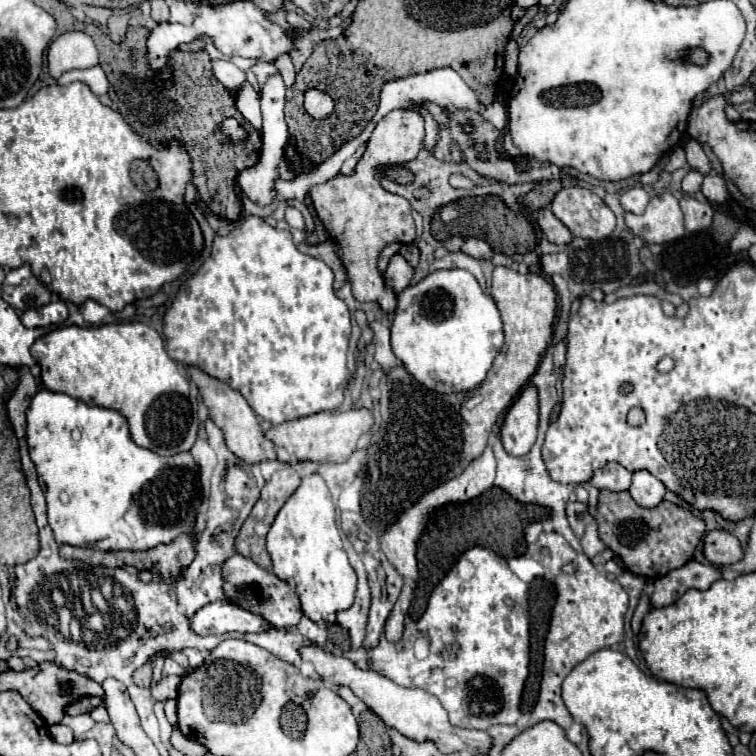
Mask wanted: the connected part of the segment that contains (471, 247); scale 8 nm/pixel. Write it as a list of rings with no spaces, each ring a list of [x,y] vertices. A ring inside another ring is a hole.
[[[473,237],[465,238],[463,251],[469,253],[469,255],[473,255],[473,257],[477,257],[477,259],[491,259],[493,257],[491,247],[487,243],[483,243],[483,241],[475,241]]]

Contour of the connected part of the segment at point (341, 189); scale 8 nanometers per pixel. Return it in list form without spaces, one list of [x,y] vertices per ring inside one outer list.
[[[391,111],[373,129],[373,143],[369,141],[363,159],[357,169],[343,177],[327,181],[325,185],[311,187],[311,199],[319,219],[329,235],[337,241],[339,255],[347,267],[347,277],[357,301],[377,301],[381,309],[393,313],[397,307],[397,295],[385,285],[383,275],[377,271],[377,257],[389,243],[403,243],[415,239],[415,223],[411,217],[411,205],[407,199],[385,191],[379,177],[387,167],[405,165],[415,159],[423,143],[423,117],[417,111]]]

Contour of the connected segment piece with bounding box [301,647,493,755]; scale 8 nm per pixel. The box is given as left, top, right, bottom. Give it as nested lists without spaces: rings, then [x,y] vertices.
[[[305,647],[301,649],[301,657],[303,661],[311,661],[319,673],[319,677],[335,683],[335,685],[347,685],[353,689],[353,693],[363,699],[363,703],[377,713],[385,725],[397,729],[399,733],[403,733],[409,739],[415,741],[437,741],[437,747],[443,753],[461,753],[461,751],[469,751],[471,755],[475,753],[489,753],[489,749],[493,747],[493,739],[489,737],[487,731],[477,731],[477,729],[461,729],[461,727],[451,727],[447,711],[443,709],[443,705],[427,691],[423,689],[407,689],[407,687],[399,687],[397,683],[393,683],[391,679],[379,675],[373,669],[361,671],[357,669],[349,659],[343,657],[335,657],[327,651],[323,651],[321,647]]]

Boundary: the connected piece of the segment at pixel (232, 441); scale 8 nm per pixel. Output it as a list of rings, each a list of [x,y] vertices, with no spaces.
[[[187,367],[187,369],[189,369],[189,375],[191,375],[191,381],[199,387],[199,395],[209,409],[209,417],[213,419],[213,423],[217,427],[223,429],[225,443],[231,449],[231,453],[235,453],[245,463],[259,463],[259,461],[265,461],[265,459],[275,459],[275,447],[263,435],[259,421],[257,421],[253,409],[249,407],[249,403],[245,401],[245,397],[239,391],[231,389],[225,381],[219,381],[219,379],[207,375],[199,367]]]

